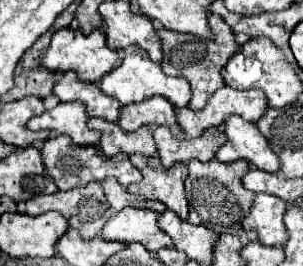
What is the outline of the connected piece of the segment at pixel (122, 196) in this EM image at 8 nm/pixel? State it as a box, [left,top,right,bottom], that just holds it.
[101,179,167,213]

